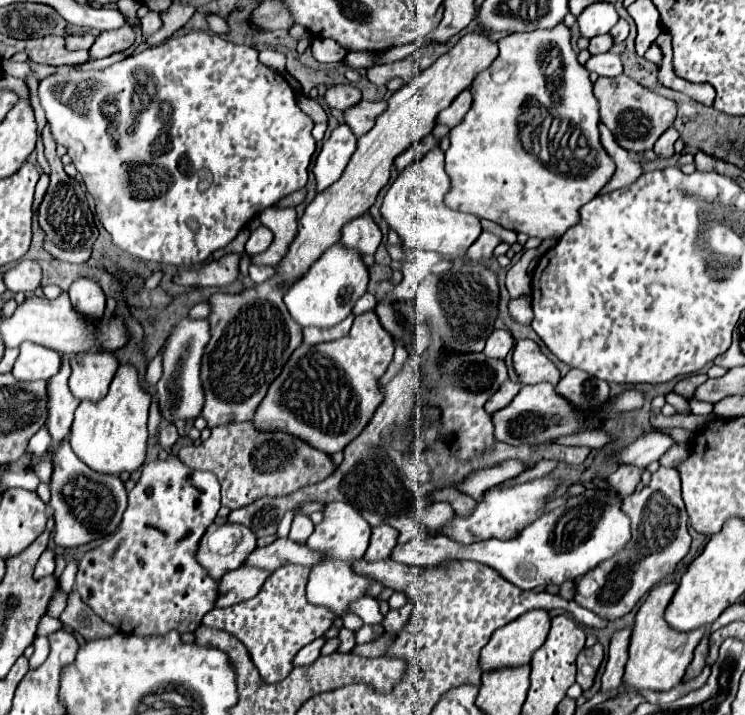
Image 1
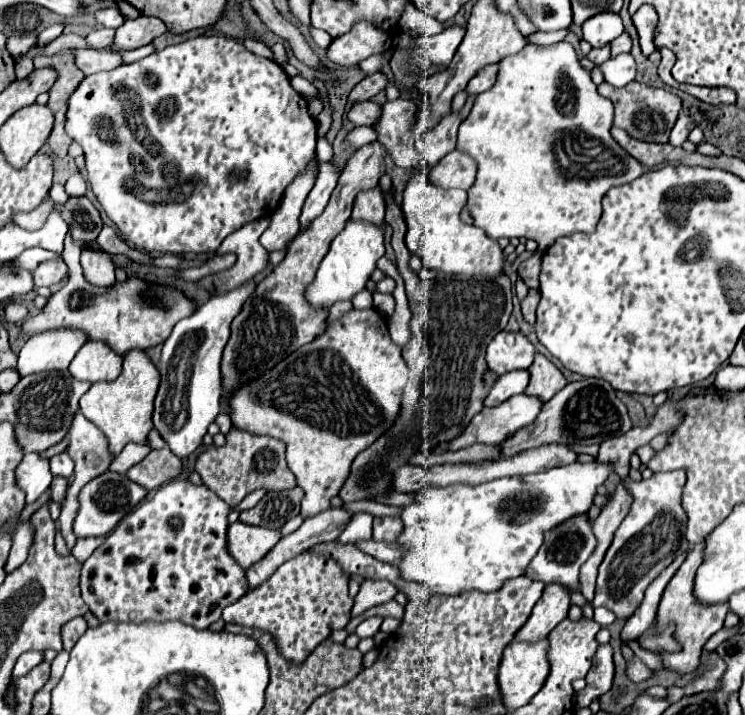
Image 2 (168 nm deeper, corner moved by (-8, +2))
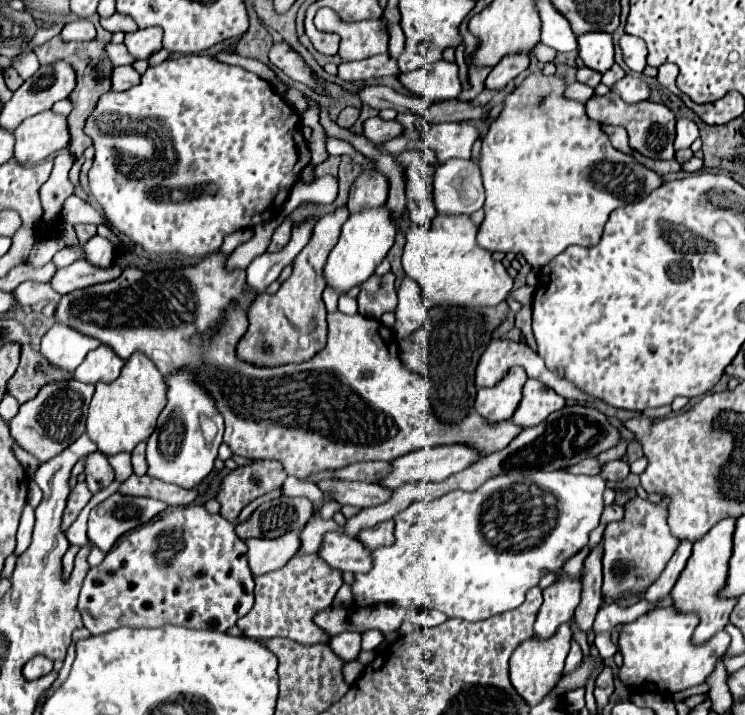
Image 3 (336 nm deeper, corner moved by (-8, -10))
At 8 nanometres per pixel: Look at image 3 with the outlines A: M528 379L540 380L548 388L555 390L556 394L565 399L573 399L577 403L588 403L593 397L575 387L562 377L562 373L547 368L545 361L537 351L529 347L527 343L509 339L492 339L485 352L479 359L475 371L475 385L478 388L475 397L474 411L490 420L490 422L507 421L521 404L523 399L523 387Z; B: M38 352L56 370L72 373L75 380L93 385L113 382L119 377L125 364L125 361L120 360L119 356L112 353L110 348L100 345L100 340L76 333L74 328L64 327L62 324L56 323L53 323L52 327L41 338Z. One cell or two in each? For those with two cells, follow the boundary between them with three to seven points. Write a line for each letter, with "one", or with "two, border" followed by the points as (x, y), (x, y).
A: two, border (528, 378), (526, 373), (519, 366), (516, 366), (496, 384), (478, 389)
B: two, border (100, 345), (92, 349), (73, 372)

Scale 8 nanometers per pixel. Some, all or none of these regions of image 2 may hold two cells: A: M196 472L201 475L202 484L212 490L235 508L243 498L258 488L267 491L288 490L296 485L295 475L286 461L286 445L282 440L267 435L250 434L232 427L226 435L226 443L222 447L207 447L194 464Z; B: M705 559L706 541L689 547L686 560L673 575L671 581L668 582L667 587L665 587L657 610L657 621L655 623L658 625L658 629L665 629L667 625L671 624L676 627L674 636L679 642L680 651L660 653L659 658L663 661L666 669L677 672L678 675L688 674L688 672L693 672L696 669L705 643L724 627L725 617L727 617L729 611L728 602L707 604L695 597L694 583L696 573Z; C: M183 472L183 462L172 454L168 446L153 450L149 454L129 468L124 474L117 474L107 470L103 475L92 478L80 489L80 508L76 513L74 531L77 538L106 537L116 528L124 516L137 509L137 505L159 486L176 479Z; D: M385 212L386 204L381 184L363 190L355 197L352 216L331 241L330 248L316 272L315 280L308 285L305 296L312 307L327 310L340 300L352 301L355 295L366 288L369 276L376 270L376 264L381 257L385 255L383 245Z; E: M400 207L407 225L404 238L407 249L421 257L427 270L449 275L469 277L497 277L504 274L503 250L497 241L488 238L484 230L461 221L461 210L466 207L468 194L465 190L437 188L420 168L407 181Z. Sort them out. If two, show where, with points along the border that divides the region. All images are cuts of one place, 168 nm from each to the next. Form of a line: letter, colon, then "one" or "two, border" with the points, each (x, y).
A: one
B: one
C: two, border (126, 474), (133, 481), (142, 485), (148, 492)
D: two, border (349, 219), (365, 219), (383, 225)
E: one

